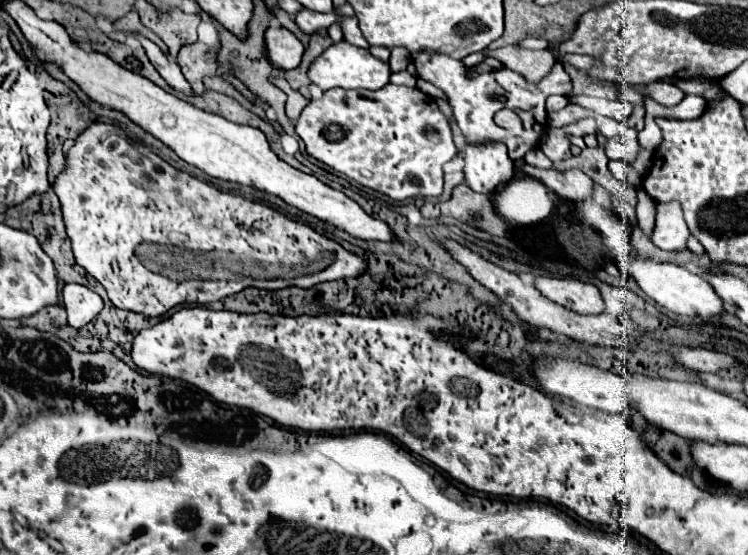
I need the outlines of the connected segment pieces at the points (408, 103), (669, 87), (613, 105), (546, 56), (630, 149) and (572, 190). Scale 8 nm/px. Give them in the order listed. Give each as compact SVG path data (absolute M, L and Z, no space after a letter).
M387 84L375 92L341 88L327 90L319 100L311 100L305 106L295 130L305 142L309 156L371 190L391 196L393 200L437 198L443 192L443 164L457 154L451 138L451 124L439 110L437 102L417 88L395 84Z
M651 82L645 86L649 98L653 98L655 102L663 104L663 106L675 106L683 100L683 92L679 92L679 88L675 88L675 84L663 84L663 82Z
M587 98L585 106L601 116L609 116L615 118L619 122L627 122L631 118L631 106L623 100L599 100L599 98Z
M507 46L501 50L487 50L489 56L497 58L503 66L519 72L531 82L539 82L539 78L547 76L551 66L555 64L555 58L549 50L527 50L521 46Z
M625 128L619 136L611 138L607 142L607 158L617 158L623 162L631 162L635 160L637 152L641 150L639 142L637 142L637 132L633 128Z
M515 164L515 170L521 170L527 176L541 180L559 198L565 198L565 200L571 200L571 202L585 202L585 200L591 198L593 180L577 168L559 172L555 168L543 170L543 168L535 168L535 166L529 166L529 164L519 164L519 166Z

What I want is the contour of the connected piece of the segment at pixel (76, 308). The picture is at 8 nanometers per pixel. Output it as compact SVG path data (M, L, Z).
M65 284L63 286L63 306L67 310L67 322L73 328L83 328L89 324L103 308L103 300L81 284Z

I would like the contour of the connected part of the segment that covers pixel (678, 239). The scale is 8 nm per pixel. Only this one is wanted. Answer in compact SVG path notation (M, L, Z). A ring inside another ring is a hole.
M657 202L657 224L651 236L651 242L661 248L661 250L671 250L679 252L687 248L687 236L689 228L683 218L683 210L679 208L679 202L667 202L659 204Z

